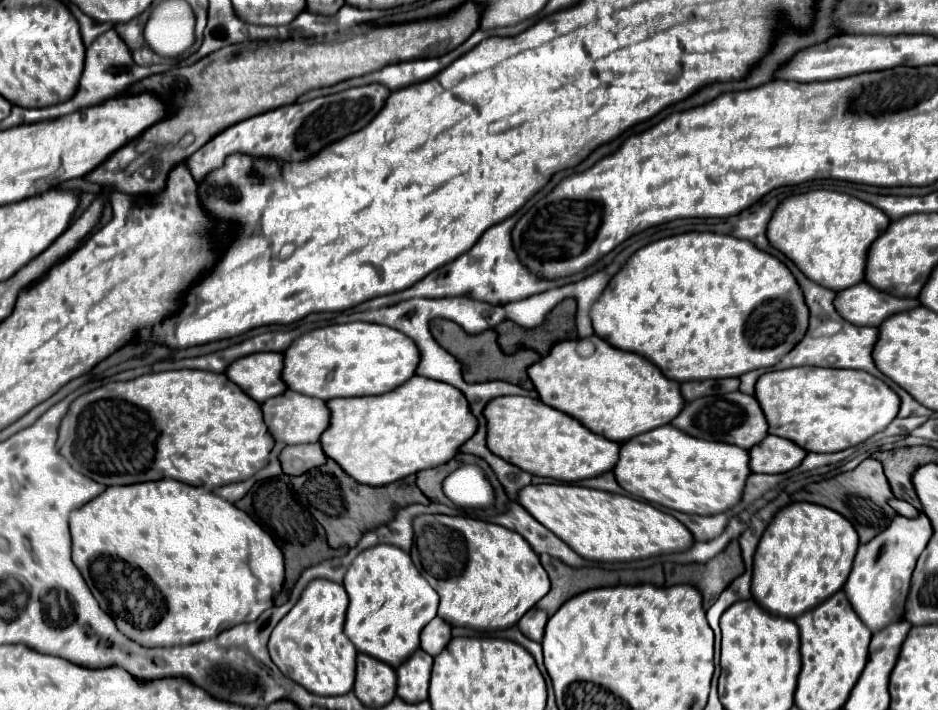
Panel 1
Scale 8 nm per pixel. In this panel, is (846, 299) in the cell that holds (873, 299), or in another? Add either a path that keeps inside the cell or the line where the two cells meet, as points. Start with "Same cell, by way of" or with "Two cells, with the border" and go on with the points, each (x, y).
Same cell, by way of (850, 303)

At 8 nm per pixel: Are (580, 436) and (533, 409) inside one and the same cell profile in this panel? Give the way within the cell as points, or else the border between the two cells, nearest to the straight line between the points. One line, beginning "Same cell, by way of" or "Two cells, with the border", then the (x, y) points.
Same cell, by way of (556, 416)

